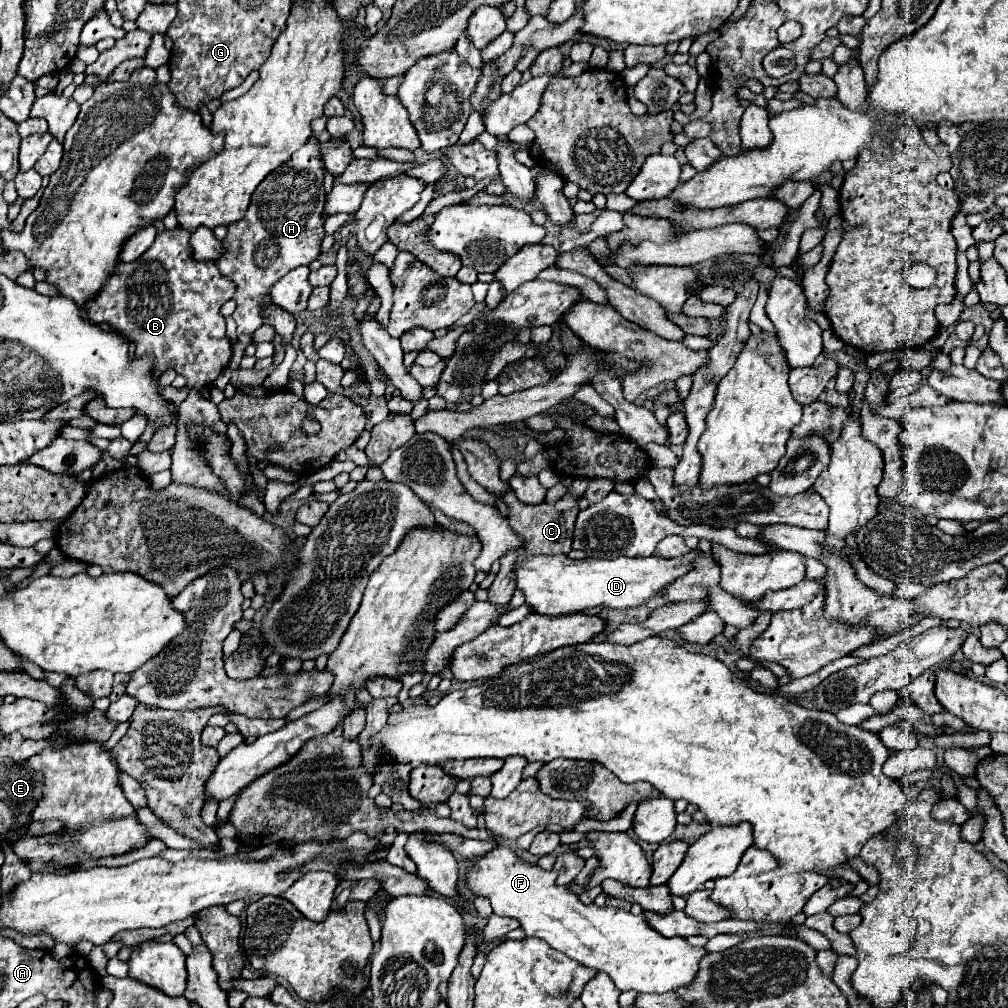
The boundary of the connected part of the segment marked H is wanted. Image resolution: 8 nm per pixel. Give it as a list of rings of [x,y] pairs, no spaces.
[[[305,144],[291,156],[291,160],[287,164],[281,164],[279,168],[275,168],[255,188],[245,218],[239,220],[239,224],[227,226],[229,234],[223,240],[223,244],[227,246],[227,252],[223,254],[223,258],[217,260],[217,266],[223,272],[223,276],[227,276],[229,280],[233,280],[237,284],[237,292],[233,298],[237,302],[237,308],[233,312],[233,318],[237,322],[237,342],[233,344],[233,358],[231,358],[229,370],[239,368],[243,352],[251,344],[251,334],[263,324],[261,302],[271,304],[271,300],[269,300],[271,284],[275,280],[279,280],[281,274],[287,274],[289,270],[295,270],[297,266],[307,266],[309,262],[317,260],[321,254],[321,242],[325,236],[323,210],[325,210],[325,200],[327,200],[325,190],[323,190],[323,180],[325,180],[325,162],[321,156],[321,144]]]

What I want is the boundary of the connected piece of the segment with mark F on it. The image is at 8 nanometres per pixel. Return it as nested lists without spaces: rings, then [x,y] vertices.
[[[497,846],[469,860],[465,888],[487,898],[493,914],[515,918],[525,936],[541,938],[571,960],[609,974],[619,990],[663,994],[693,982],[699,962],[707,954],[705,948],[689,946],[681,936],[661,936],[649,926],[645,914],[633,916],[621,908],[585,906],[569,886],[559,886],[555,880],[553,870],[543,870],[539,864],[519,858],[509,846]]]

